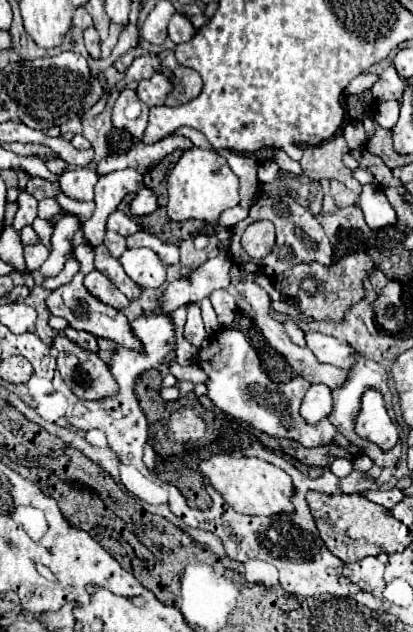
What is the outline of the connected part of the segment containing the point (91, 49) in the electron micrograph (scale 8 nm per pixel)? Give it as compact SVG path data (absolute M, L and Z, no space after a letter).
M94 26L84 30L84 44L92 58L100 58L100 42L98 42L98 32Z

